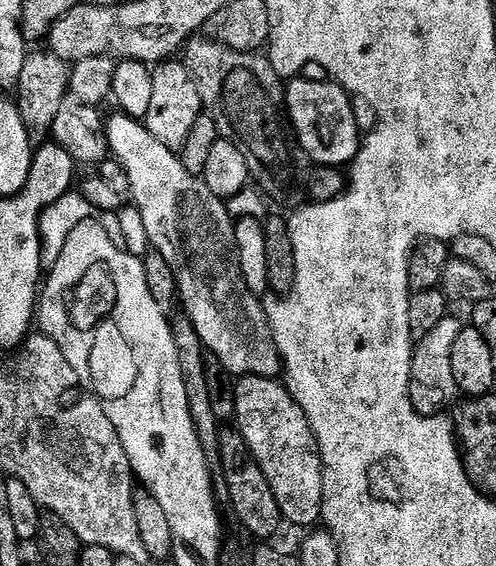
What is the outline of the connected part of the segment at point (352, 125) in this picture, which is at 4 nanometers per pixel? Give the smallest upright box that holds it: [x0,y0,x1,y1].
[285,79,363,166]

